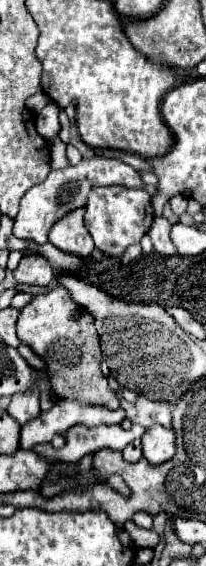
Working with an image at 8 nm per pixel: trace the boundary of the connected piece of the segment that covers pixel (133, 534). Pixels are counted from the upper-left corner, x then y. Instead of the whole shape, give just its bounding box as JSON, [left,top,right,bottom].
[123,521,159,549]

